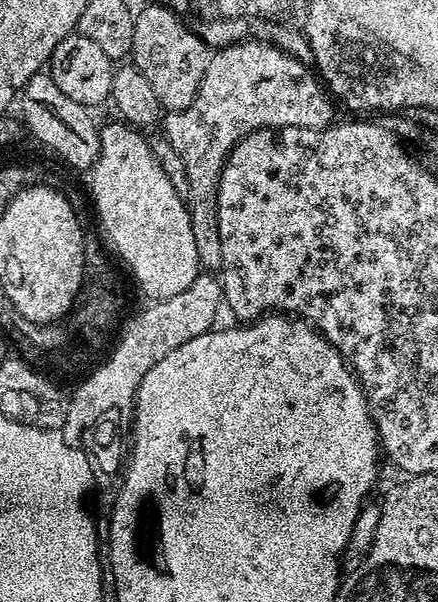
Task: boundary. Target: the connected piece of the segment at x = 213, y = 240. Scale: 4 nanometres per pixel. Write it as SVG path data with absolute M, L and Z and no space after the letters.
M249 40L230 45L219 53L217 50L210 58L196 99L192 99L188 108L175 109L164 117L164 135L176 147L176 155L184 159L184 168L188 170L192 237L200 255L220 254L220 179L235 145L258 129L277 131L283 125L328 129L335 120L331 94L307 66L274 45Z

